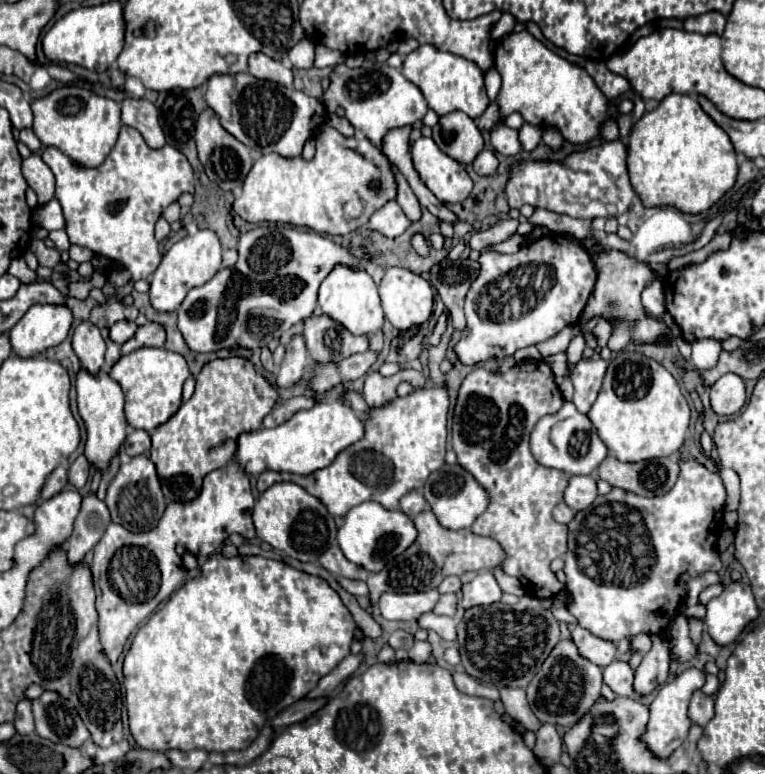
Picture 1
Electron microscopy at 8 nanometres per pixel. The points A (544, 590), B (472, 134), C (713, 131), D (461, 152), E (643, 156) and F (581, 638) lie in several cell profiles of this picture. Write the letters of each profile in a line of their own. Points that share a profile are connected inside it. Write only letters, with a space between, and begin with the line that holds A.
A
B D
C E
F

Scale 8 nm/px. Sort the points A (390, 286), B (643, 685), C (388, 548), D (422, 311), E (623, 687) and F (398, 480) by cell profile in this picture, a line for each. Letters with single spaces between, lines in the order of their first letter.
A D
B
C
E
F

